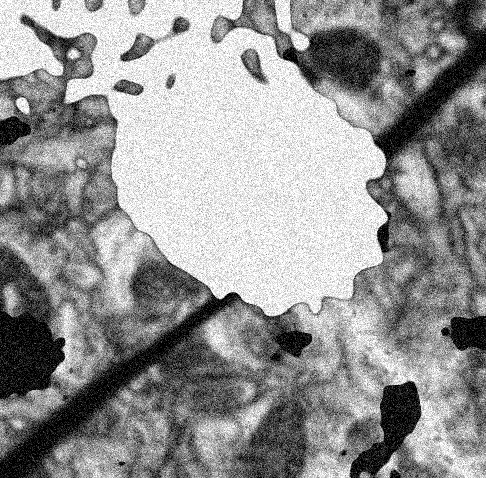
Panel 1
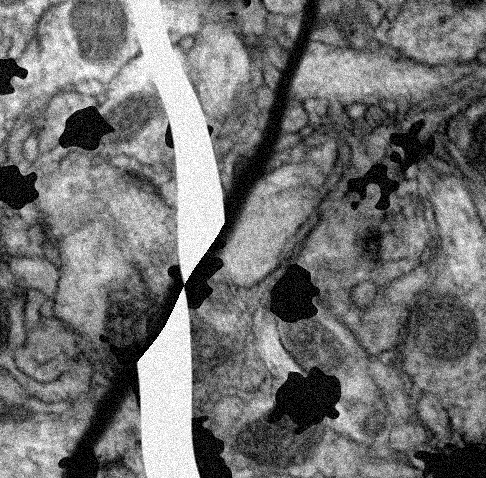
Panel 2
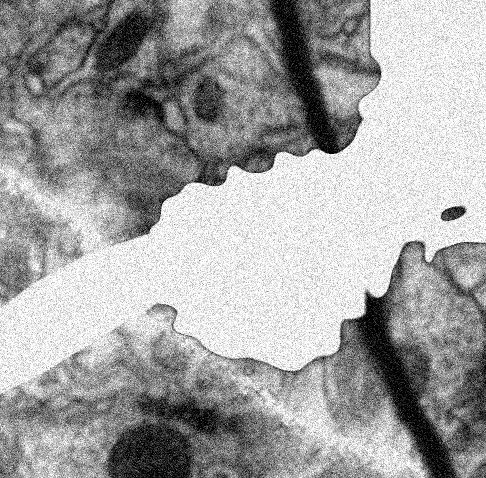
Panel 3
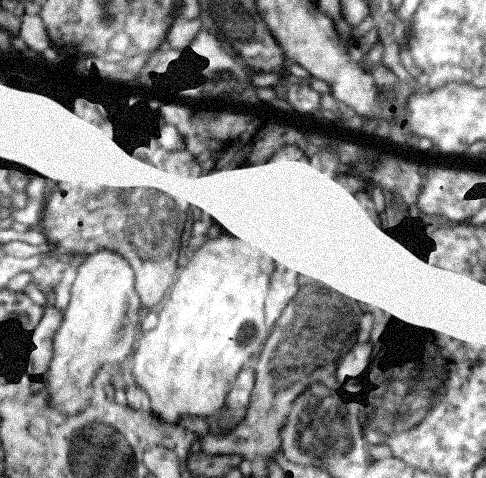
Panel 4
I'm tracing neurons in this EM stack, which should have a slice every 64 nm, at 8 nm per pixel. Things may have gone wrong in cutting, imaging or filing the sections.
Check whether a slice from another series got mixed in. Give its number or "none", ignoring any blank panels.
none

